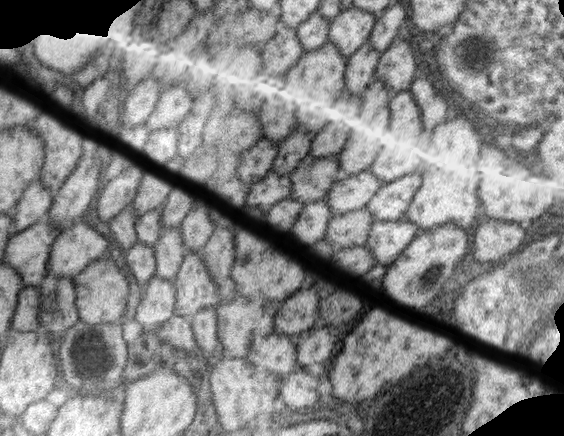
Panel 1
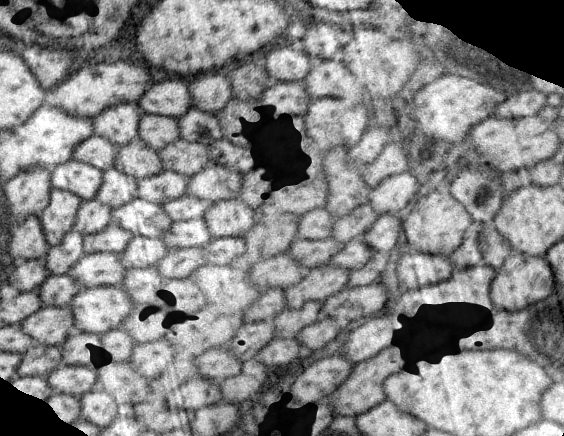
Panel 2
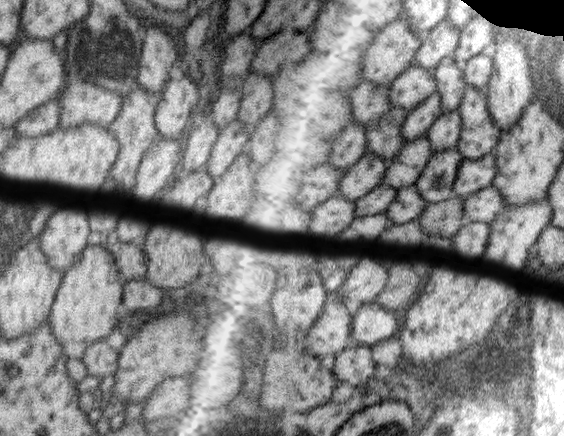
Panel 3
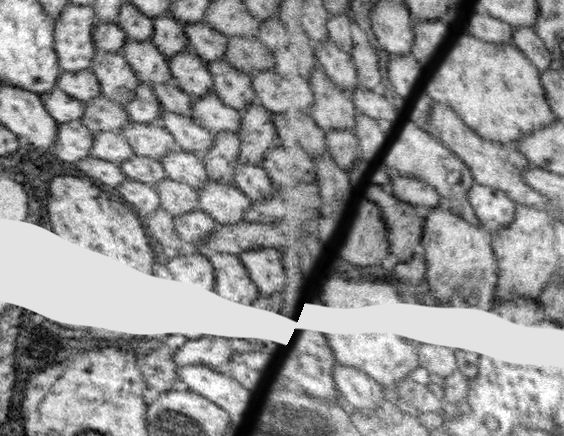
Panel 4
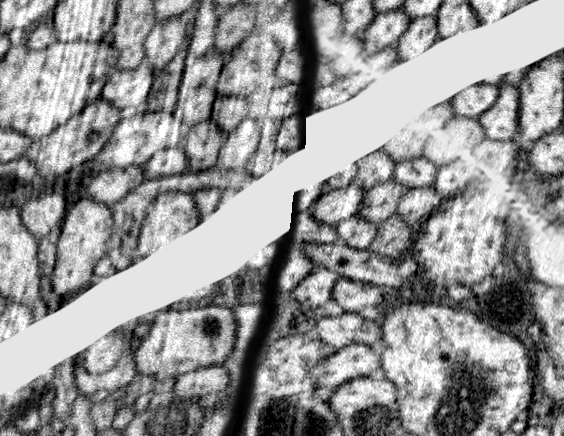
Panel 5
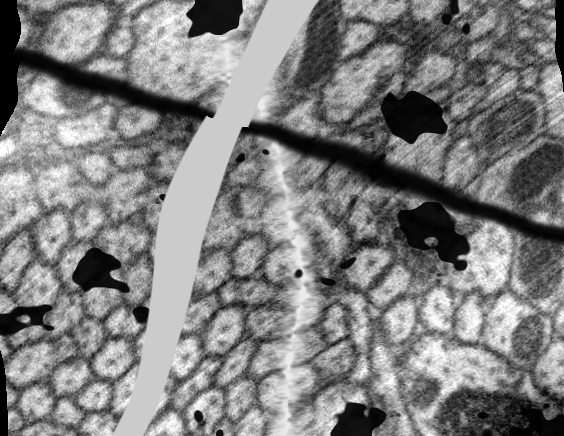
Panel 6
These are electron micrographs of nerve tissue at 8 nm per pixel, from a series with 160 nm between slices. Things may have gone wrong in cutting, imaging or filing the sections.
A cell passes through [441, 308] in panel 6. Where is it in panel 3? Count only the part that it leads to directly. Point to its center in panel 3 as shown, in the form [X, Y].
[356, 364]

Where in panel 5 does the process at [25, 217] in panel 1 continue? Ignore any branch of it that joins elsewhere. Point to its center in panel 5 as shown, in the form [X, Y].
[126, 88]

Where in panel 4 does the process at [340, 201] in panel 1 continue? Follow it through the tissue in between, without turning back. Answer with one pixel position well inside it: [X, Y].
[116, 82]

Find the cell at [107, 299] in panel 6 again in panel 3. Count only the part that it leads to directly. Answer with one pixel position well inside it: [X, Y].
[326, 114]

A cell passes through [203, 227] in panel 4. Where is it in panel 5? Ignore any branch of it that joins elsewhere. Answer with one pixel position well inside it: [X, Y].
[356, 232]

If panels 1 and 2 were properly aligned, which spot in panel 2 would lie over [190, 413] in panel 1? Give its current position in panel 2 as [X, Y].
[446, 80]

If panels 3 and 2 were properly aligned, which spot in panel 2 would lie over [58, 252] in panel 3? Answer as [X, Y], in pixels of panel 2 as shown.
[524, 277]

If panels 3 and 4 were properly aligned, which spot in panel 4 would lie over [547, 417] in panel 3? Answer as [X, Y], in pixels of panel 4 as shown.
[12, 406]

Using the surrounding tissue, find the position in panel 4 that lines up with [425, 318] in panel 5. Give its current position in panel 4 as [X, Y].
[106, 341]

